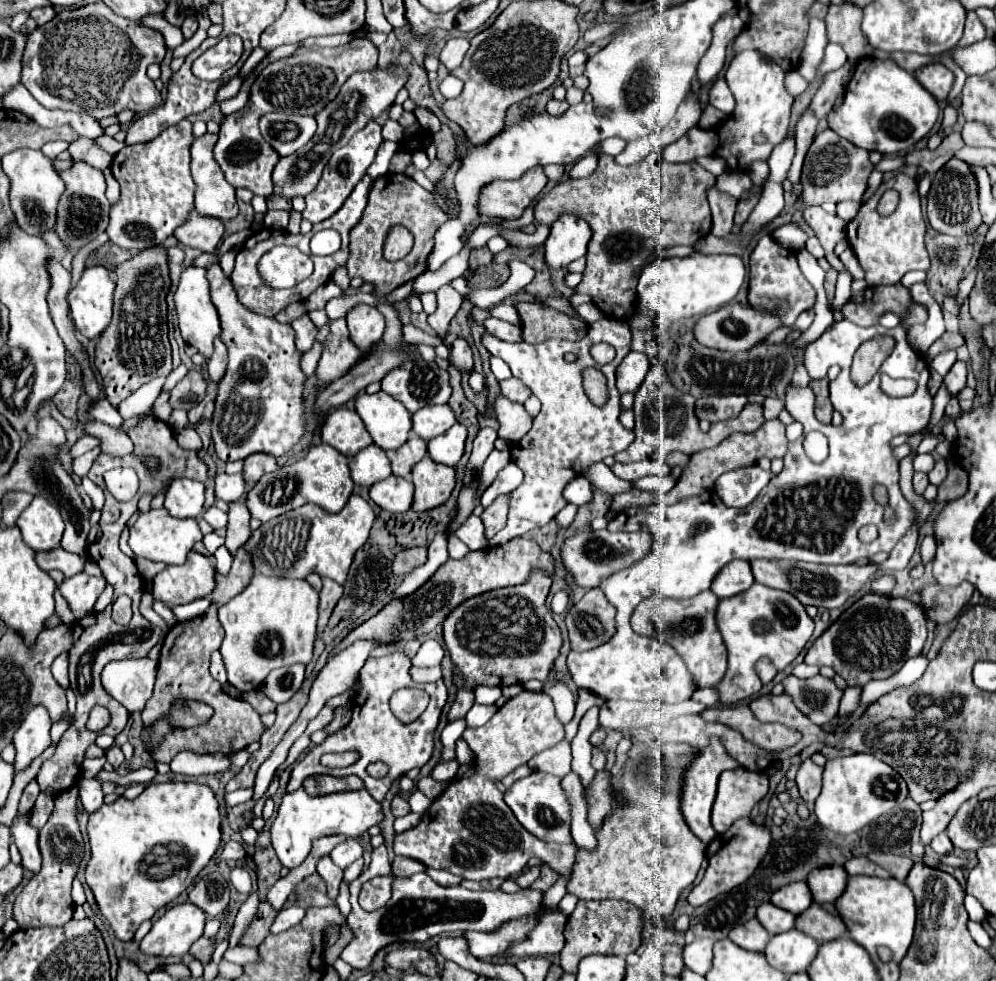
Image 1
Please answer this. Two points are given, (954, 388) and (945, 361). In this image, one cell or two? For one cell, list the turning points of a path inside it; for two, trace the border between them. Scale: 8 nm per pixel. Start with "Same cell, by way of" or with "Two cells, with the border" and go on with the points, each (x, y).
Two cells, with the border (944, 378), (947, 376), (947, 373), (949, 373), (949, 371), (951, 370), (951, 367), (953, 367), (953, 365), (958, 361)

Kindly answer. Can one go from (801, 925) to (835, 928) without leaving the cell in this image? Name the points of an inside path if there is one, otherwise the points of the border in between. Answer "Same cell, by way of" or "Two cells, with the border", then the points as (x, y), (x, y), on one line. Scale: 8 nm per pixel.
Same cell, by way of (833, 926)

